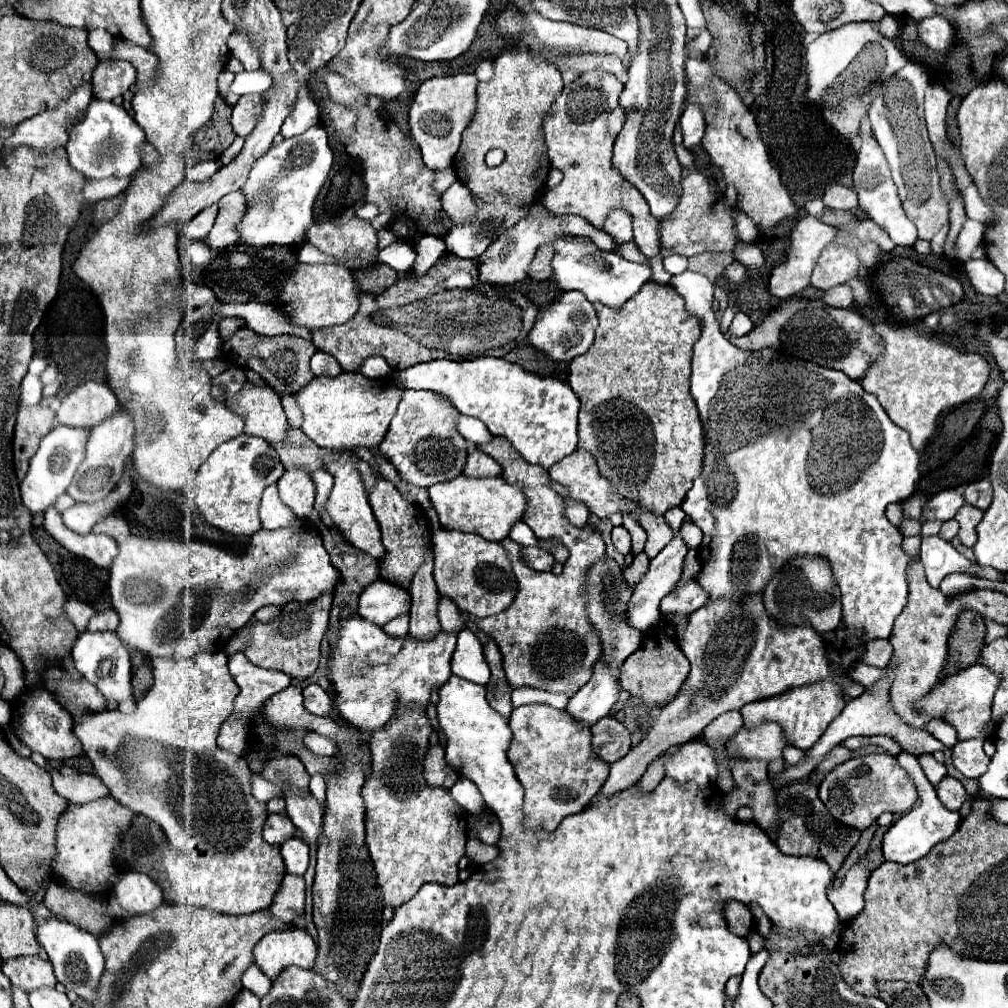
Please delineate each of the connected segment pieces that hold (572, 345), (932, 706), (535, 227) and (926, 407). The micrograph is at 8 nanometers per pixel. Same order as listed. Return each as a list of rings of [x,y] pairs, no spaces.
[[[565,291],[557,301],[549,303],[539,313],[533,329],[529,331],[529,341],[549,359],[569,363],[571,359],[587,353],[587,349],[595,339],[595,327],[597,327],[597,315],[587,297],[581,291]]]
[[[977,663],[977,665],[963,669],[957,675],[951,675],[945,681],[941,681],[933,689],[933,693],[927,693],[921,701],[915,703],[915,709],[951,723],[957,729],[959,741],[981,737],[985,723],[991,719],[991,703],[993,703],[993,695],[997,691],[999,683],[1001,683],[1001,679],[991,669],[985,669],[985,665]]]
[[[533,207],[531,215],[527,219],[521,219],[513,229],[509,229],[505,235],[501,235],[489,249],[477,259],[479,265],[479,279],[491,285],[511,285],[517,281],[523,281],[529,275],[529,265],[535,257],[535,251],[539,245],[545,245],[557,235],[577,235],[577,237],[591,237],[603,251],[613,251],[617,245],[615,241],[601,229],[593,227],[589,221],[577,217],[577,215],[561,215],[561,217],[547,217],[541,207]]]
[[[877,317],[871,323],[881,335],[885,351],[859,383],[867,393],[877,395],[895,425],[909,431],[915,451],[923,451],[935,433],[939,415],[945,409],[971,401],[983,391],[991,373],[989,363],[979,353],[961,353],[937,337],[919,335],[913,325],[895,325],[885,317]]]

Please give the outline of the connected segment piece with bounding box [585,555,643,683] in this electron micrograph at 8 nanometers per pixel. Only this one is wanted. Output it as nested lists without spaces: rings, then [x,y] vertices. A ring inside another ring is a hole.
[[[605,555],[589,569],[585,589],[587,589],[587,601],[585,601],[587,615],[589,615],[589,621],[595,625],[603,645],[603,663],[607,665],[613,679],[619,683],[619,667],[625,663],[625,659],[631,653],[635,653],[641,647],[641,641],[643,641],[643,633],[631,627],[627,621],[627,609],[629,609],[629,599],[633,595],[633,587],[629,587],[629,583],[625,581],[623,569],[619,567],[619,563]]]

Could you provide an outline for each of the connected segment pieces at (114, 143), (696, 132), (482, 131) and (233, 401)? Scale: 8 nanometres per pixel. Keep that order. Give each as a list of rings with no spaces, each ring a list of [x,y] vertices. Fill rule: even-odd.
[[[93,99],[85,111],[83,121],[77,121],[69,127],[69,141],[65,151],[73,169],[83,173],[87,179],[105,179],[105,177],[131,177],[143,167],[141,145],[145,143],[145,131],[137,125],[133,117],[113,101]]]
[[[687,103],[685,113],[681,117],[681,127],[683,127],[683,145],[687,149],[701,143],[703,133],[705,133],[705,113],[701,105]]]
[[[517,47],[503,51],[493,67],[493,77],[477,87],[477,113],[463,131],[463,143],[455,155],[453,169],[459,181],[477,197],[489,197],[493,191],[501,191],[533,201],[545,191],[545,179],[551,169],[543,137],[543,119],[563,89],[561,71],[553,63],[533,59],[527,49]],[[495,147],[505,151],[505,159],[499,167],[491,169],[485,165],[485,155]]]
[[[247,383],[241,393],[227,399],[225,405],[243,417],[245,433],[263,437],[265,441],[283,441],[289,429],[285,409],[273,389]]]

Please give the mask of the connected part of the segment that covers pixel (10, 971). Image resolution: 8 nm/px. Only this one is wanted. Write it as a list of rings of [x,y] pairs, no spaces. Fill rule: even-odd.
[[[17,957],[3,963],[3,973],[11,979],[15,987],[23,991],[33,991],[39,987],[53,987],[57,983],[53,967],[41,957]]]

